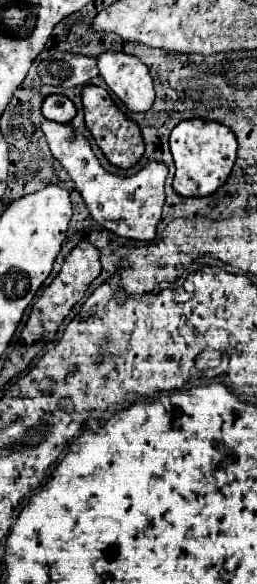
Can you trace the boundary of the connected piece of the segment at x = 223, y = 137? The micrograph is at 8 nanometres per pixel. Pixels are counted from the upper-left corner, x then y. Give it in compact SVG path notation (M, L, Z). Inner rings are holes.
M184 120L180 122L170 134L170 150L176 162L176 176L174 176L174 192L180 196L210 196L216 192L230 176L230 170L236 162L236 136L234 132L210 120Z

